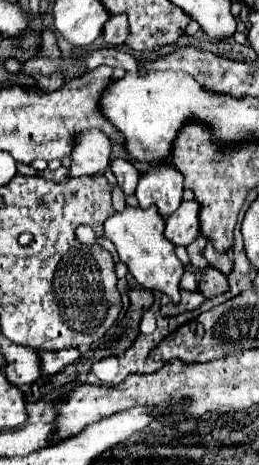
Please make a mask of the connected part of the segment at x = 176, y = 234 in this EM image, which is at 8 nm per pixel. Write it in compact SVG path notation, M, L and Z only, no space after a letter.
M182 201L176 213L166 219L166 239L174 245L188 245L200 235L198 225L198 203L196 201Z

